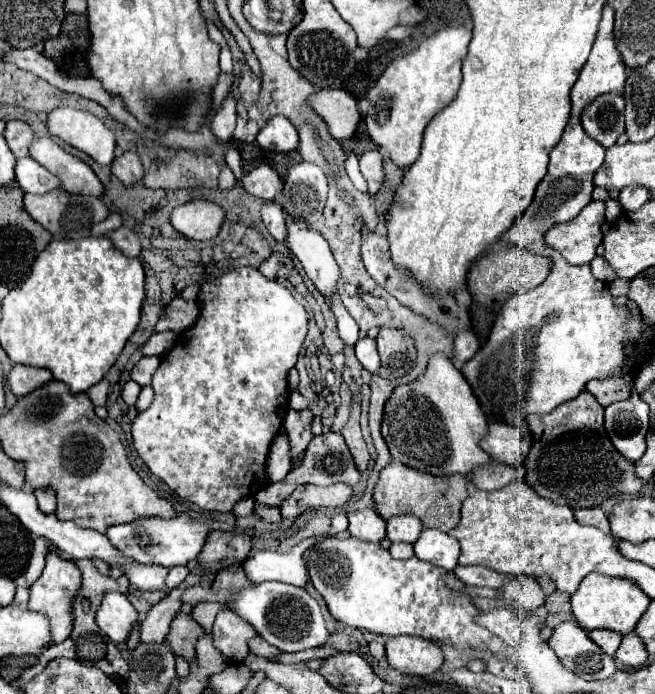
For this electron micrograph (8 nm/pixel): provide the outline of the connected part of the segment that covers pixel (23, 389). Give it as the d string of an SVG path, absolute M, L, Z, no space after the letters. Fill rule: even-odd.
M14 364L12 370L6 374L6 384L16 396L24 396L50 380L52 380L52 374L48 370L24 366L24 364Z

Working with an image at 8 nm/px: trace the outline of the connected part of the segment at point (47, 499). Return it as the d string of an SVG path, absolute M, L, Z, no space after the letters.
M34 490L36 498L38 498L38 508L44 514L54 514L56 512L56 494L54 490Z

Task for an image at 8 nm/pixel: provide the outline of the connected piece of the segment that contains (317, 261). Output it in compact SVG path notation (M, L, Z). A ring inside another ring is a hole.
M288 220L288 248L302 262L304 272L316 290L326 302L332 302L338 296L340 270L322 234Z

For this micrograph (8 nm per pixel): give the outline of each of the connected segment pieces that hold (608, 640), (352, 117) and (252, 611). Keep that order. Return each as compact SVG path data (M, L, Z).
M604 628L602 630L592 630L592 632L588 632L588 636L610 656L614 656L614 652L620 646L620 640L622 640L622 636L618 632L604 630Z
M324 88L308 96L308 104L328 124L332 138L344 140L354 134L356 124L360 120L360 112L356 100L346 90Z
M262 582L248 588L242 588L240 592L228 592L228 590L212 590L206 586L188 586L182 592L182 604L188 608L194 608L200 602L220 602L226 604L232 612L236 612L240 618L250 622L254 630L272 646L276 646L280 652L302 652L308 648L320 648L328 642L330 632L326 628L324 616L320 612L318 602L304 590L292 584L284 582Z

